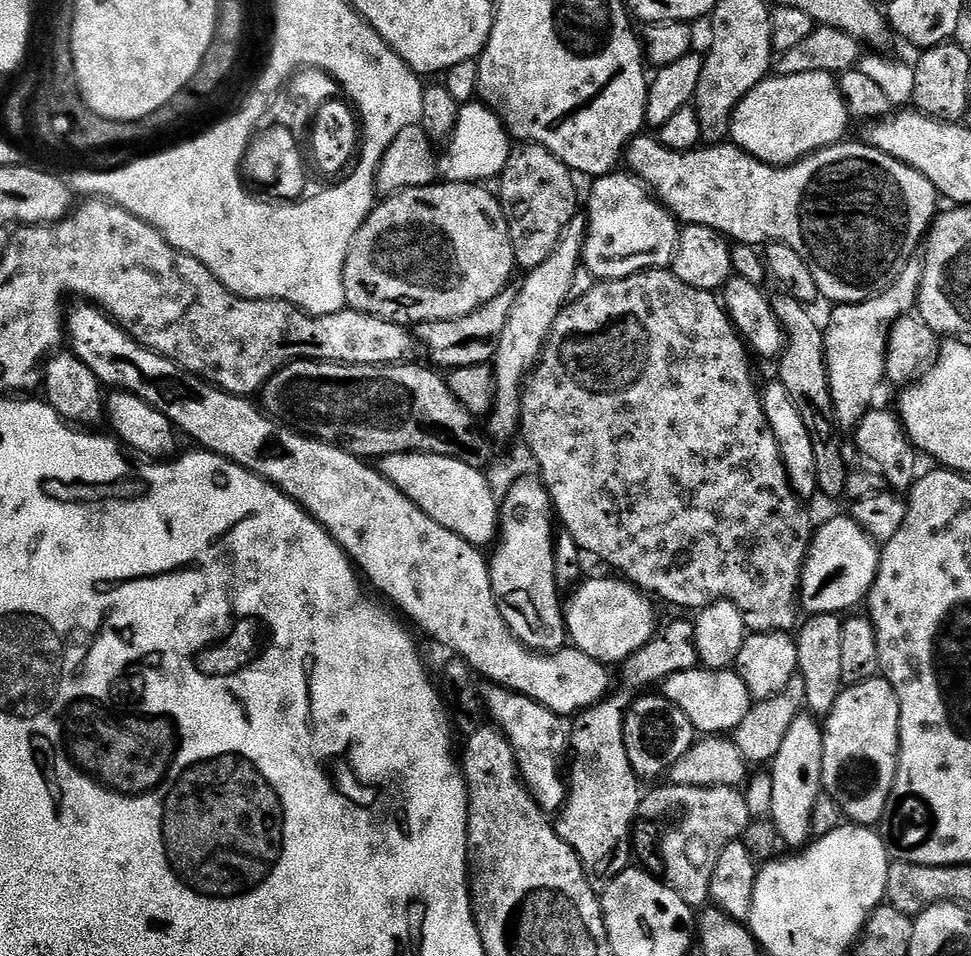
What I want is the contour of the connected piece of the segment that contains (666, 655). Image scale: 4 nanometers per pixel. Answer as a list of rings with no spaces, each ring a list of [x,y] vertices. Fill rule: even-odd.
[[[691,619],[689,620],[672,620],[668,625],[661,627],[653,636],[650,642],[646,642],[646,646],[642,646],[642,650],[638,650],[634,654],[630,654],[630,658],[626,658],[624,663],[619,665],[618,672],[620,672],[620,689],[613,691],[611,694],[604,697],[603,700],[599,700],[594,706],[590,706],[587,710],[579,713],[571,721],[570,724],[570,752],[571,755],[576,755],[572,760],[572,780],[567,781],[568,796],[564,799],[564,807],[560,809],[558,815],[554,820],[554,827],[557,834],[562,838],[562,842],[566,842],[576,851],[576,857],[582,862],[584,872],[587,874],[588,879],[593,882],[607,881],[609,878],[616,875],[618,872],[624,872],[630,867],[630,861],[628,860],[632,856],[632,828],[634,832],[634,825],[637,823],[636,811],[640,808],[640,802],[642,799],[642,781],[639,776],[636,775],[634,766],[630,766],[630,758],[628,757],[628,751],[626,750],[626,742],[624,741],[624,717],[629,708],[632,707],[632,701],[637,699],[645,691],[644,688],[647,684],[656,684],[656,686],[663,685],[666,678],[670,678],[670,674],[678,674],[682,670],[690,670],[697,667],[700,664],[700,655],[696,649],[696,626]]]

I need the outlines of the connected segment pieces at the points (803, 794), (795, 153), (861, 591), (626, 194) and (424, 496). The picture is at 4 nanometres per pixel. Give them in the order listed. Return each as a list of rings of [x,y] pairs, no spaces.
[[[801,714],[794,718],[782,747],[773,758],[770,771],[774,782],[774,802],[772,803],[772,825],[778,830],[781,841],[789,844],[789,849],[799,850],[809,843],[812,836],[810,814],[814,802],[822,794],[822,750],[824,749],[824,729],[811,715]]]
[[[815,72],[814,74],[794,74],[793,76],[777,76],[764,80],[732,111],[731,143],[744,152],[749,152],[764,164],[787,166],[797,160],[820,152],[831,144],[841,143],[848,132],[850,117],[847,104],[840,92],[837,77],[830,72]]]
[[[844,514],[826,521],[821,528],[819,525],[813,531],[808,557],[804,559],[804,569],[800,575],[799,607],[814,616],[851,613],[855,604],[863,605],[867,601],[879,565],[880,548],[862,530],[862,526],[852,521],[851,515]]]
[[[617,170],[609,172],[607,176],[598,176],[591,181],[592,189],[588,192],[588,209],[586,215],[588,217],[588,229],[586,230],[586,238],[584,239],[584,258],[582,261],[583,267],[588,268],[590,274],[595,277],[597,281],[603,282],[606,280],[621,280],[627,276],[632,276],[636,272],[646,272],[649,270],[664,270],[669,267],[676,253],[676,240],[680,237],[680,228],[678,221],[645,185],[641,184],[635,176],[629,174],[624,170]]]
[[[403,452],[379,457],[378,471],[394,487],[402,490],[422,514],[434,518],[438,526],[446,526],[450,534],[458,534],[458,538],[481,550],[487,549],[497,539],[500,530],[498,496],[492,493],[481,469],[442,454]]]

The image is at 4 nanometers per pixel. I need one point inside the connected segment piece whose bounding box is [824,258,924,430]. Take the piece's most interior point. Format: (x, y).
(856, 337)

